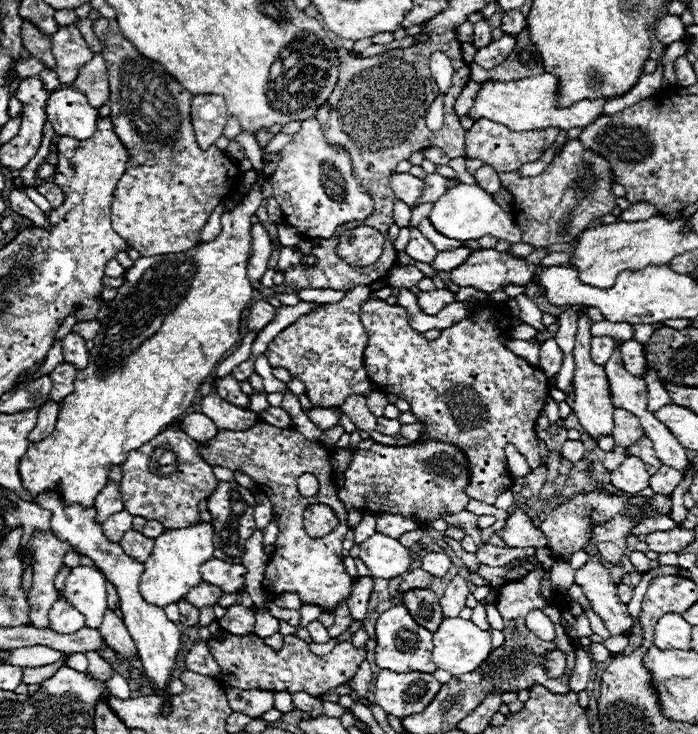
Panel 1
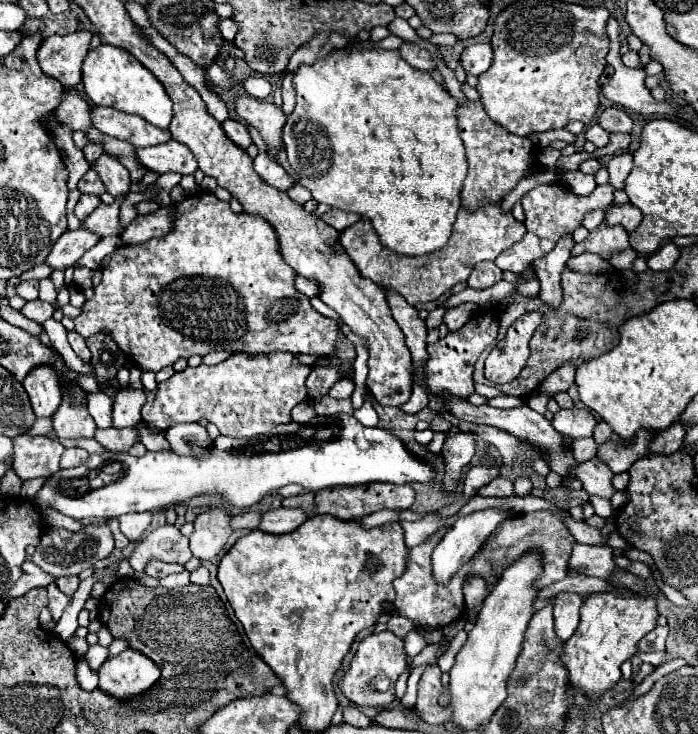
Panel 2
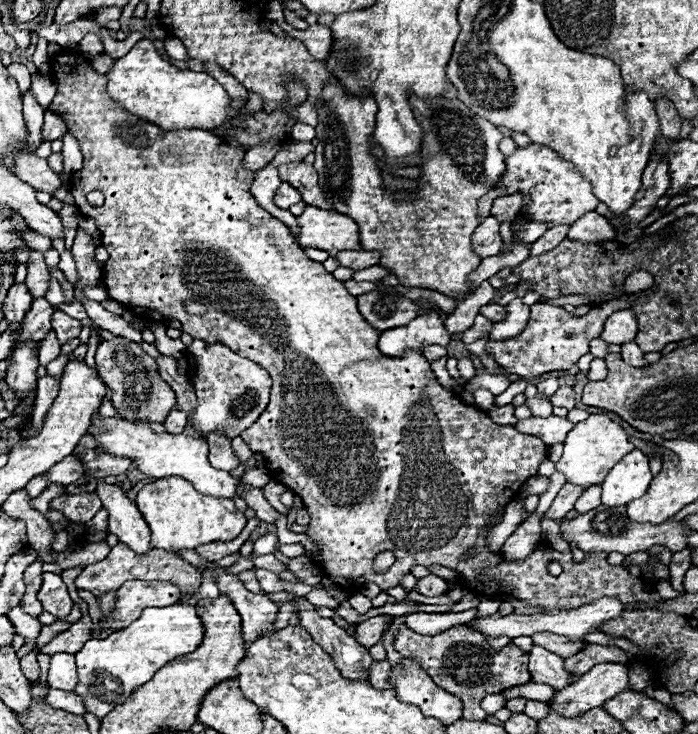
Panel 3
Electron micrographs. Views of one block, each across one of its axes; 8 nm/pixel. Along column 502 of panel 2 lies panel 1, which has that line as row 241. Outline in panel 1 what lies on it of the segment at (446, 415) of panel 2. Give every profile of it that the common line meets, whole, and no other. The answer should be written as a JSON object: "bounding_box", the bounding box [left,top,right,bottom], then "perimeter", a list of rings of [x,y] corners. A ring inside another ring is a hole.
{"bounding_box":[417,221,464,252],"perimeter":[[[421,221],[417,228],[432,242],[435,248],[440,250],[440,252],[450,252],[450,250],[456,250],[456,248],[462,248],[462,246],[464,246],[462,242],[448,240],[446,236],[437,232],[430,221]]]}

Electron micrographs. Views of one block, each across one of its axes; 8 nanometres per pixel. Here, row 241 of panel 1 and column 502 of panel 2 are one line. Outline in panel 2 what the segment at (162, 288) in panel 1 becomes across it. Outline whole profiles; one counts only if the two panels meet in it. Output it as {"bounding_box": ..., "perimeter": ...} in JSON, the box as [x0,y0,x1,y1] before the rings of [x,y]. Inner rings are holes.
{"bounding_box":[340,204,526,306],"perimeter":[[[490,204],[486,208],[480,208],[480,212],[476,210],[472,214],[460,210],[448,244],[428,256],[406,258],[406,256],[398,256],[382,248],[368,220],[360,220],[348,226],[344,232],[340,232],[340,244],[346,248],[348,256],[360,270],[362,278],[368,278],[380,288],[404,296],[408,304],[416,306],[416,304],[424,304],[424,302],[432,302],[440,298],[444,292],[448,292],[458,282],[466,282],[474,264],[482,260],[496,260],[496,256],[502,250],[510,248],[524,234],[526,234],[526,228],[522,222],[518,222],[512,214],[504,214],[500,210],[500,204]]]}

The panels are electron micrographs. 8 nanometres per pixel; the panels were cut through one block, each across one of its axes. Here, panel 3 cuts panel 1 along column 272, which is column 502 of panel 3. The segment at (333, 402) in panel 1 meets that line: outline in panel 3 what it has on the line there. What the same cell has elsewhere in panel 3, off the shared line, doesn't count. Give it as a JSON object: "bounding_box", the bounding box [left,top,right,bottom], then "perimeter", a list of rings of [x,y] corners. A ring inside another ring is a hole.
{"bounding_box":[486,298,630,378],"perimeter":[[[620,298],[620,300],[610,300],[608,304],[590,310],[586,316],[574,318],[570,312],[564,312],[560,306],[552,306],[546,302],[536,302],[530,306],[530,320],[528,326],[522,330],[522,334],[508,338],[508,340],[488,340],[486,342],[486,352],[508,372],[518,374],[520,378],[536,378],[546,372],[554,370],[568,370],[572,368],[580,356],[588,354],[588,342],[598,338],[604,320],[622,308],[628,308],[630,300]]]}

